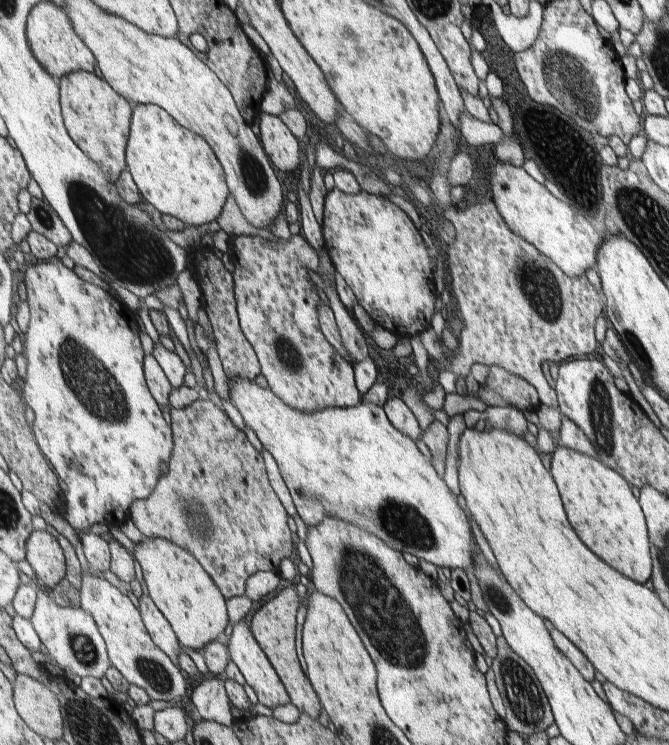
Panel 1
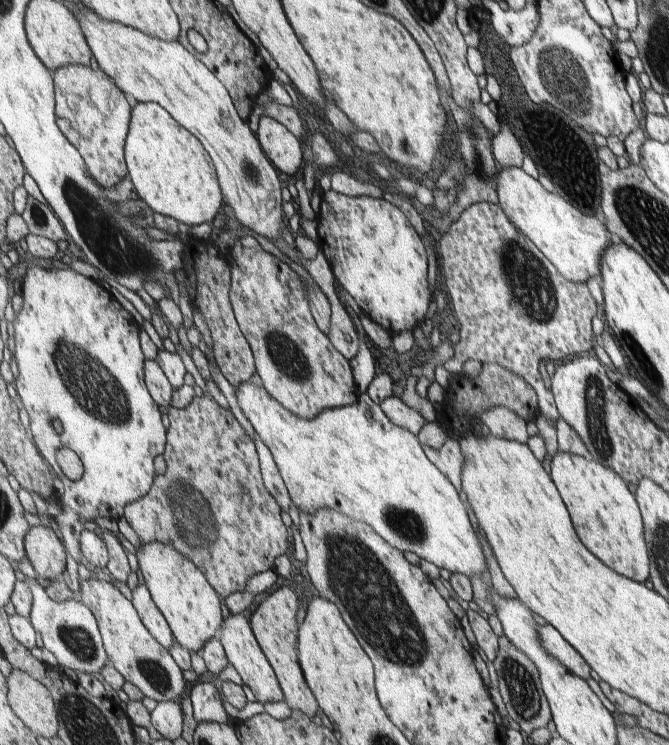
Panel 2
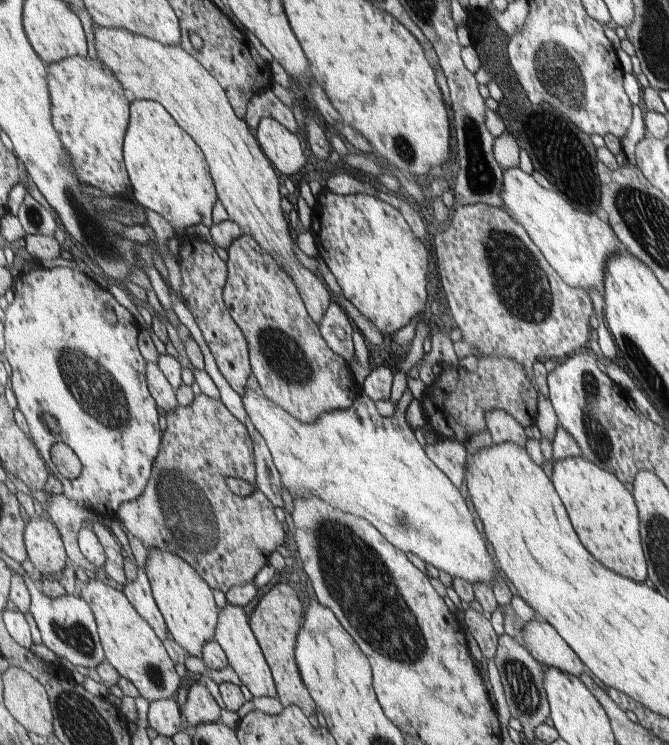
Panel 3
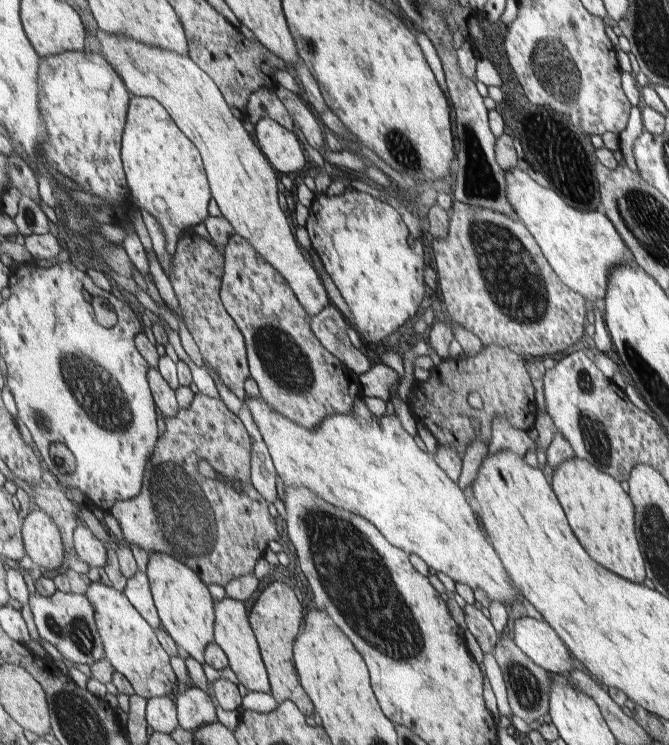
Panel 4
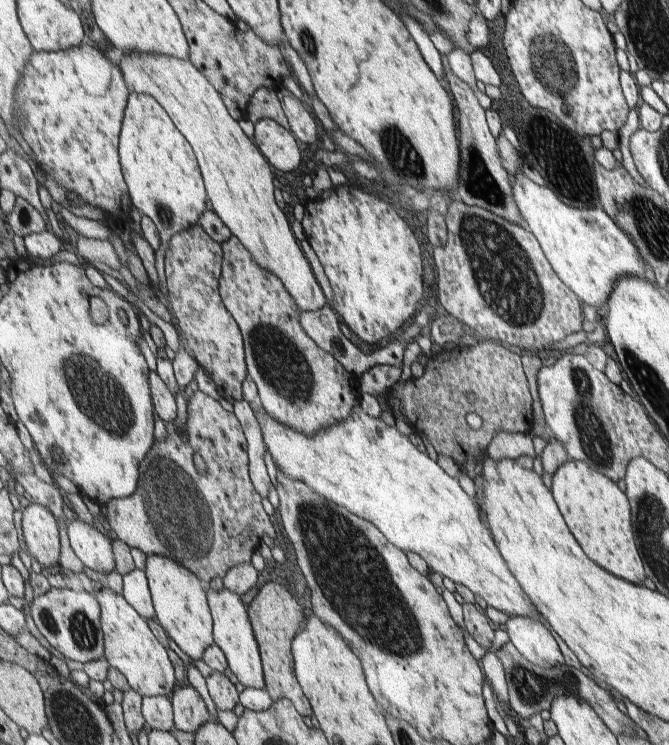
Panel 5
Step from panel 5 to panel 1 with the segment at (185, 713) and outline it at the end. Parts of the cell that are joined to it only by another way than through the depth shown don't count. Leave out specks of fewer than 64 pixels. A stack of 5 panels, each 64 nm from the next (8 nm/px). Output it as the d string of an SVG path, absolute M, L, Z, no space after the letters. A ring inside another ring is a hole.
M224 677L201 678L192 690L191 700L202 719L217 721L233 728L237 719L233 717L233 704Z

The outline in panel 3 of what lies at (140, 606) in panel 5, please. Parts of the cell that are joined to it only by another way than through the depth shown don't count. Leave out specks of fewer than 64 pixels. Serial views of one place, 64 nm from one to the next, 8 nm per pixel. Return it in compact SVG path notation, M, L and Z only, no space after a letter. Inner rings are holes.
M140 568L138 570L138 577L135 582L125 586L124 593L131 601L131 604L134 604L134 607L139 611L139 614L151 625L151 628L154 628L156 635L161 640L167 640L170 630L160 606L155 600L145 569Z

